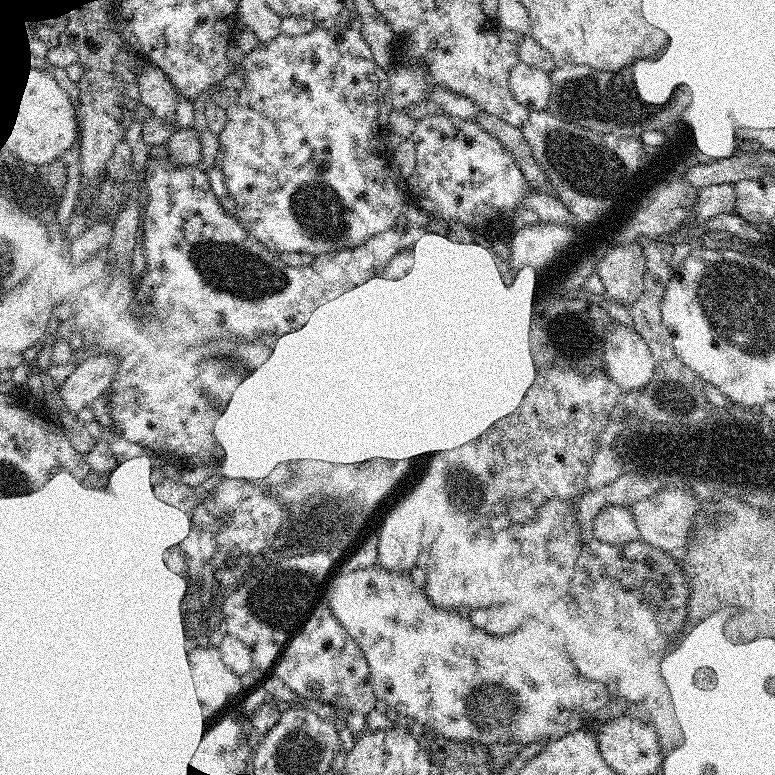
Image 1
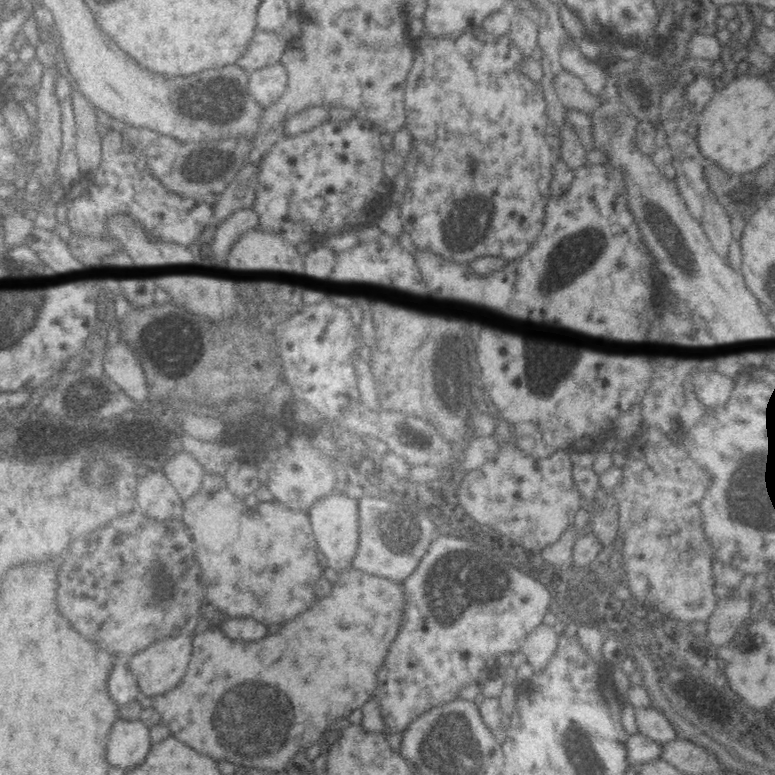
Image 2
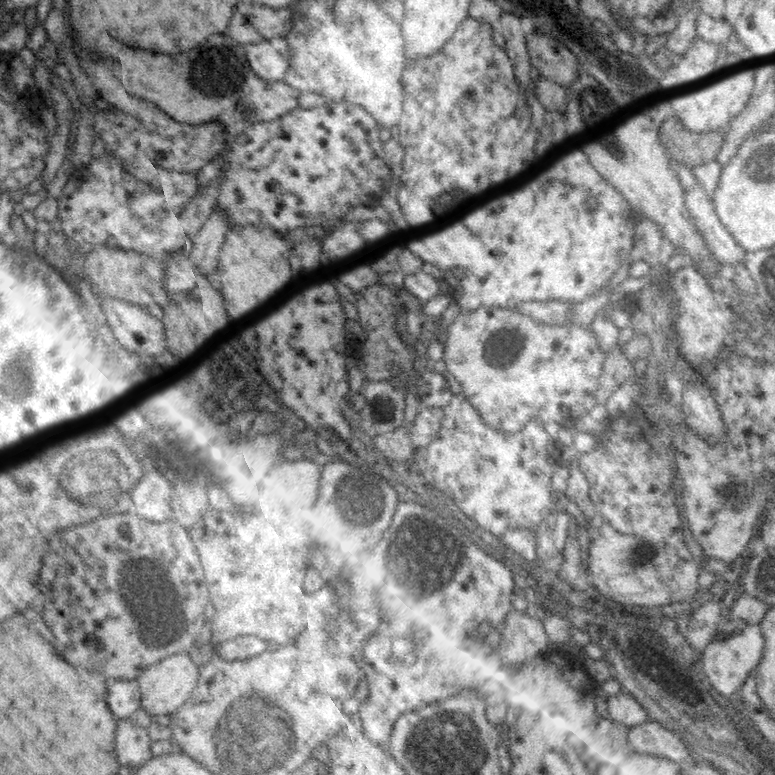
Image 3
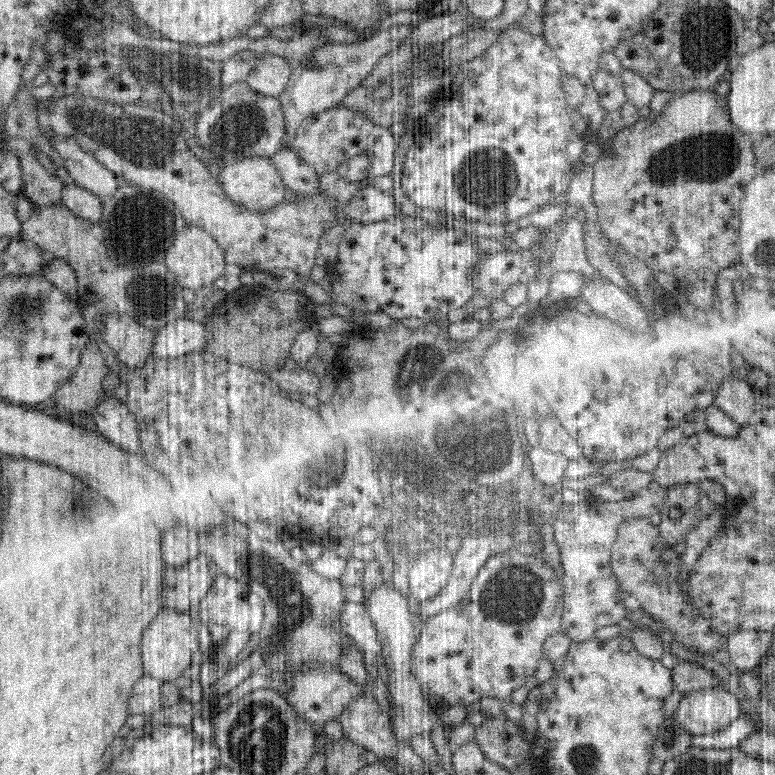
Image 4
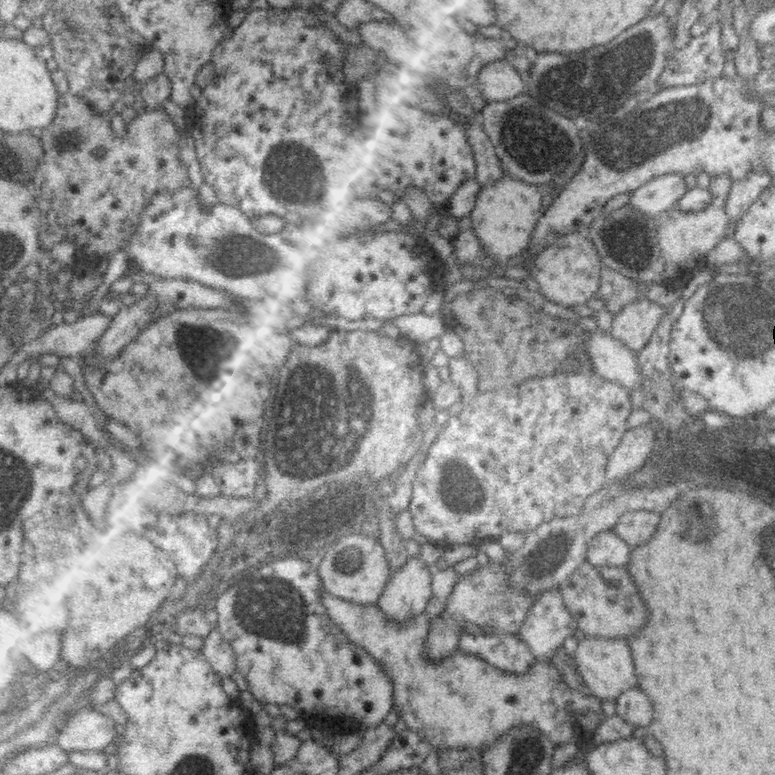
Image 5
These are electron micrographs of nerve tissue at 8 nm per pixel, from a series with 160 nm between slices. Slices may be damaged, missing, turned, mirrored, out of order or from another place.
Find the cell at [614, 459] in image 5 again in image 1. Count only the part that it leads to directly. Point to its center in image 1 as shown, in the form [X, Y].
[606, 465]

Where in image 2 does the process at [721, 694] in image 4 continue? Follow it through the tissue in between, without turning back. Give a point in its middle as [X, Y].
[651, 723]

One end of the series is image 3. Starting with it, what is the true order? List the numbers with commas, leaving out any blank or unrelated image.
3, 2, 1, 5, 4

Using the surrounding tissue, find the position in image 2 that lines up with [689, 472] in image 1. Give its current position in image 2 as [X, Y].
[87, 456]

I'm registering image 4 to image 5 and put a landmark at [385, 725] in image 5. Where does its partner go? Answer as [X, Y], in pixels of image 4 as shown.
[392, 714]

